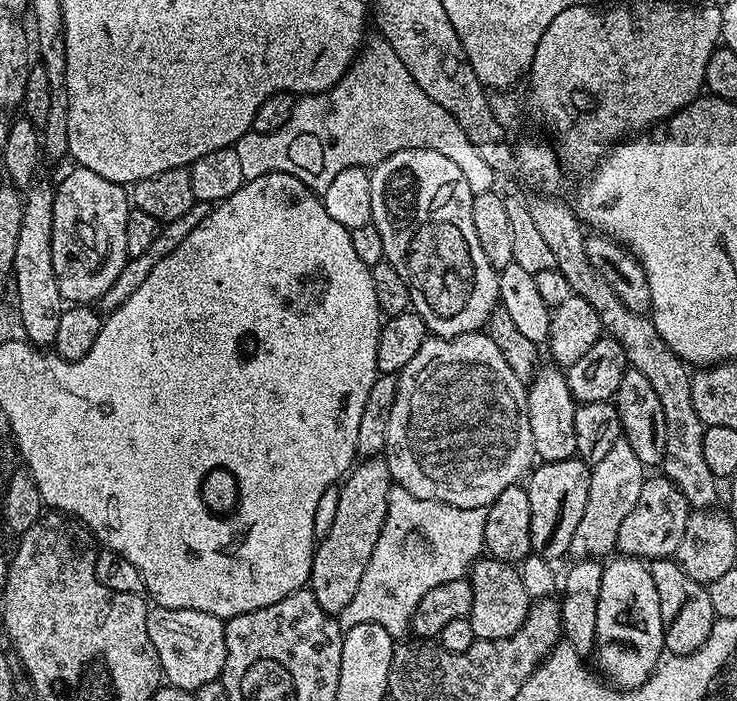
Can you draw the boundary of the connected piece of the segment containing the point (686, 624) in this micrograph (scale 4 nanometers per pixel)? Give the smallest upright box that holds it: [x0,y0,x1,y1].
[648,559,718,656]

